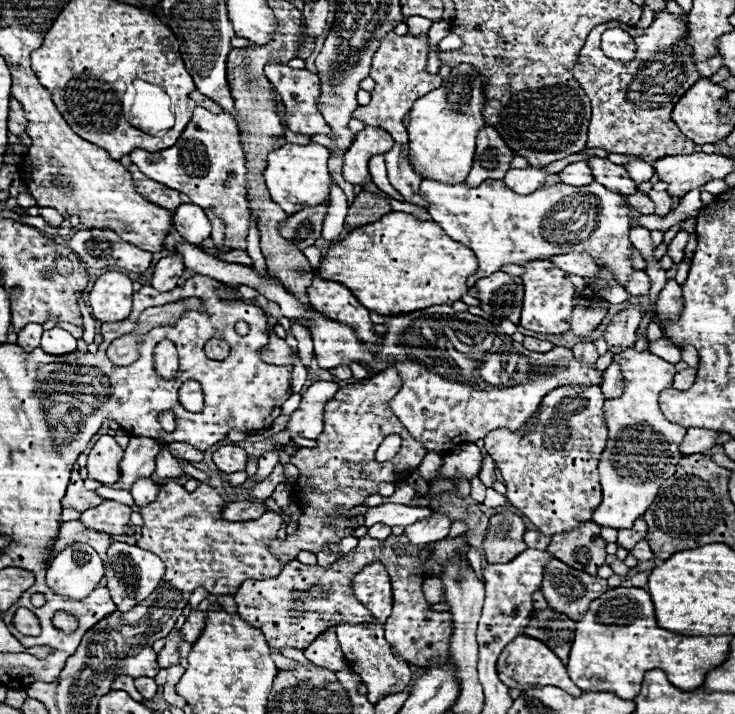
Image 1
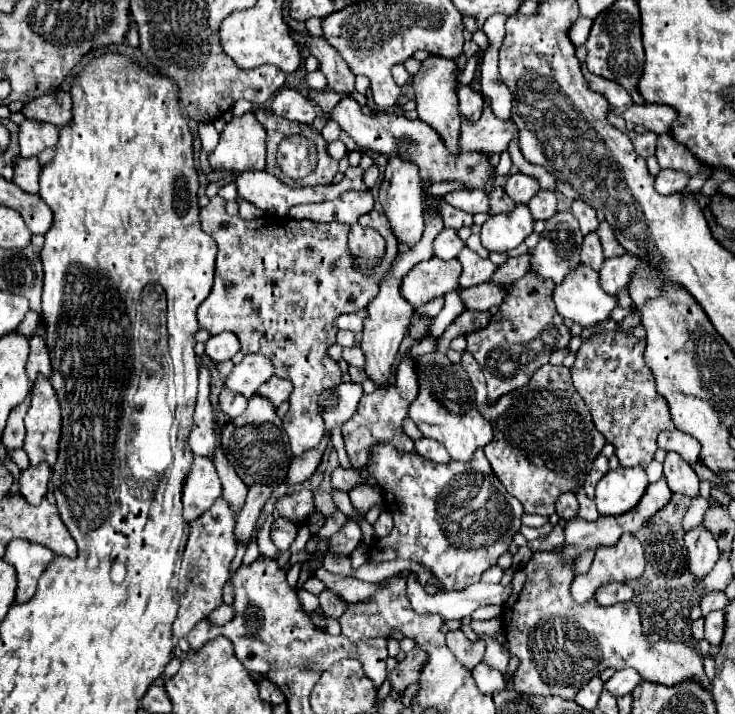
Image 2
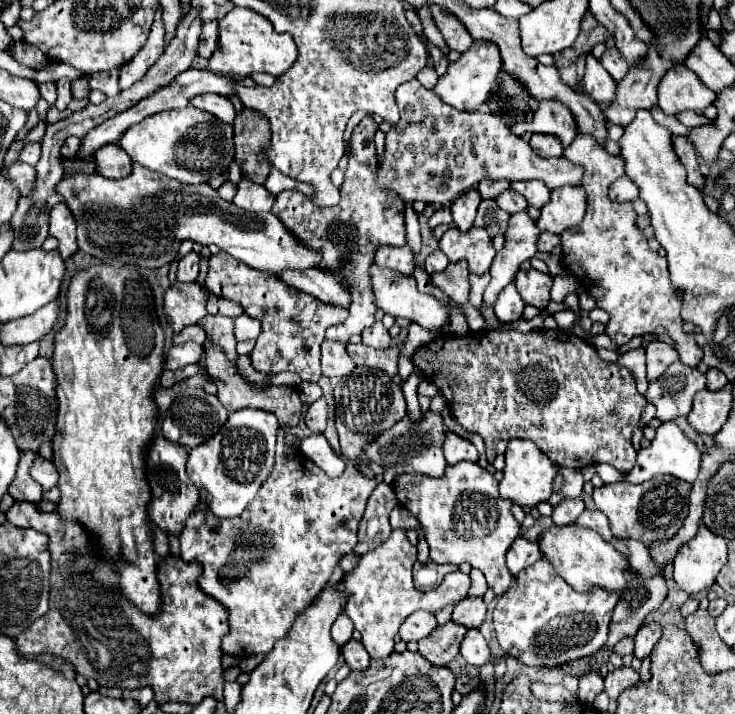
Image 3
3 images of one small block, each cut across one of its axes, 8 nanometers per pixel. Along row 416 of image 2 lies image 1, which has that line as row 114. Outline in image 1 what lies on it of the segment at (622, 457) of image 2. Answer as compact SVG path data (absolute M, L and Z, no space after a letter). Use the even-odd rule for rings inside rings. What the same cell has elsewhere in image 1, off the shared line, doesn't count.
M662 10L656 16L656 20L644 30L638 30L634 26L628 26L616 20L592 28L580 52L580 60L574 66L574 78L580 82L580 86L584 88L586 96L592 102L592 120L588 128L586 148L604 148L612 154L634 154L634 156L640 156L644 162L654 162L656 158L662 158L668 154L692 154L694 152L696 144L684 138L684 134L678 130L678 126L672 122L672 116L670 116L674 110L674 104L686 94L686 90L692 84L700 80L700 74L696 72L696 66L692 60L692 50L690 46L684 44L684 36L686 36L686 18L676 18L668 14L666 10ZM608 28L622 28L634 38L634 44L636 44L634 60L620 62L620 60L606 58L606 54L600 48L600 38L604 30Z

